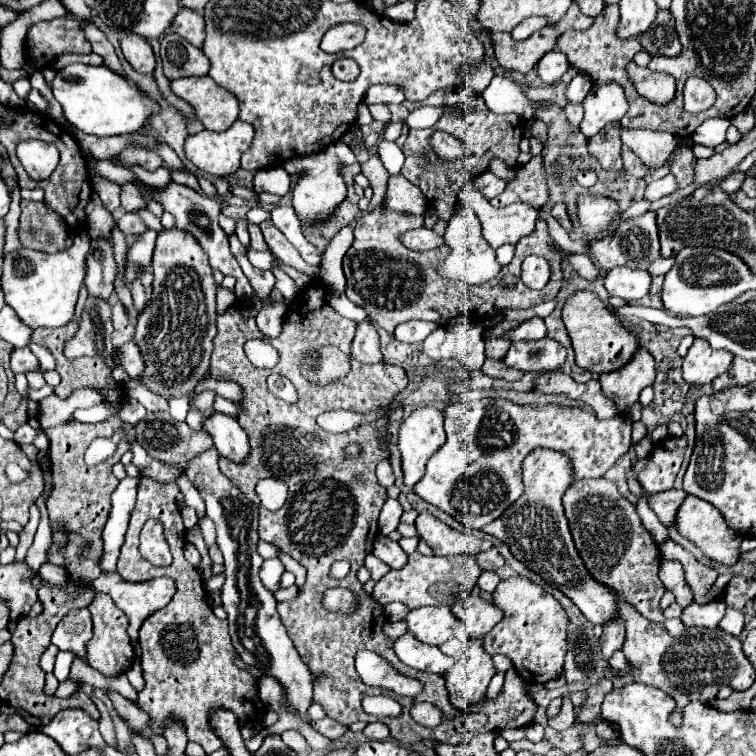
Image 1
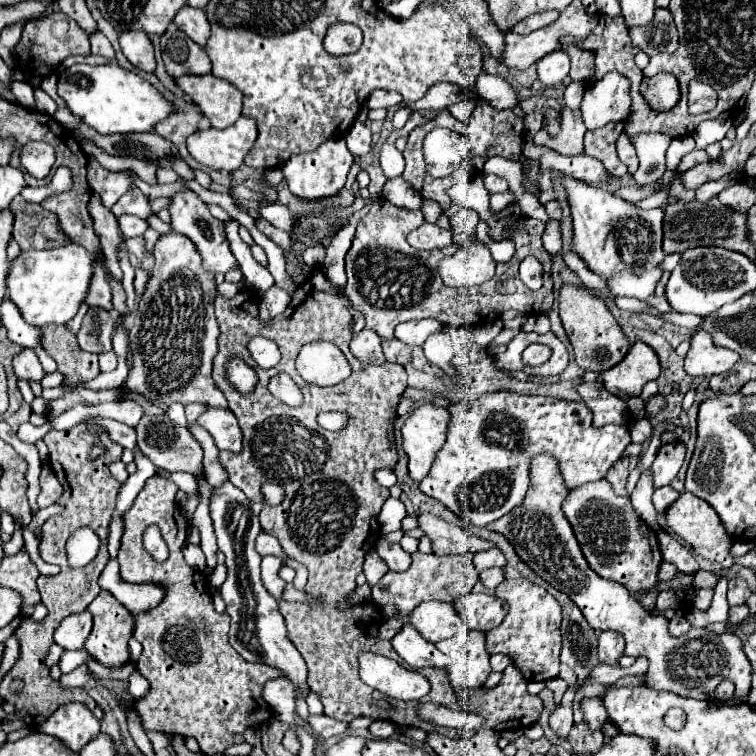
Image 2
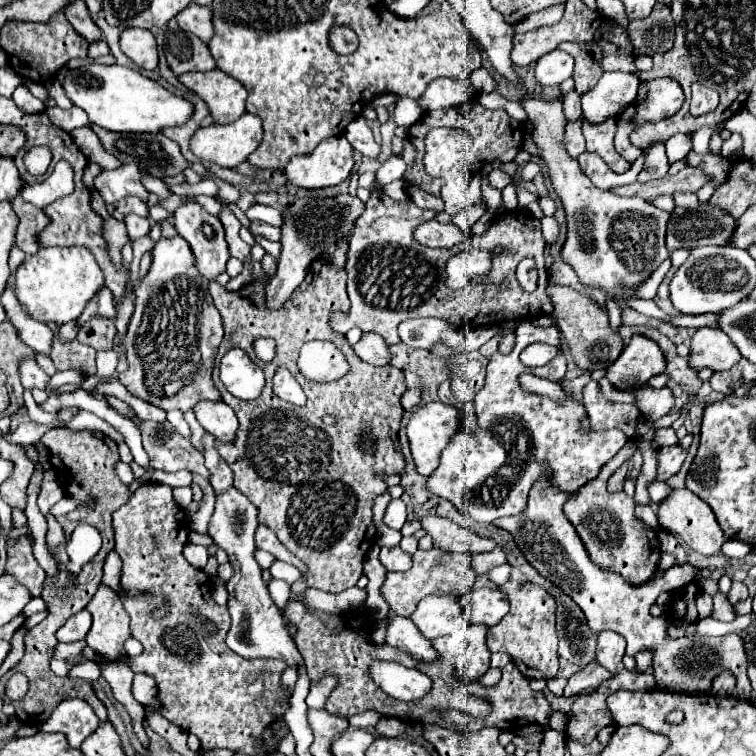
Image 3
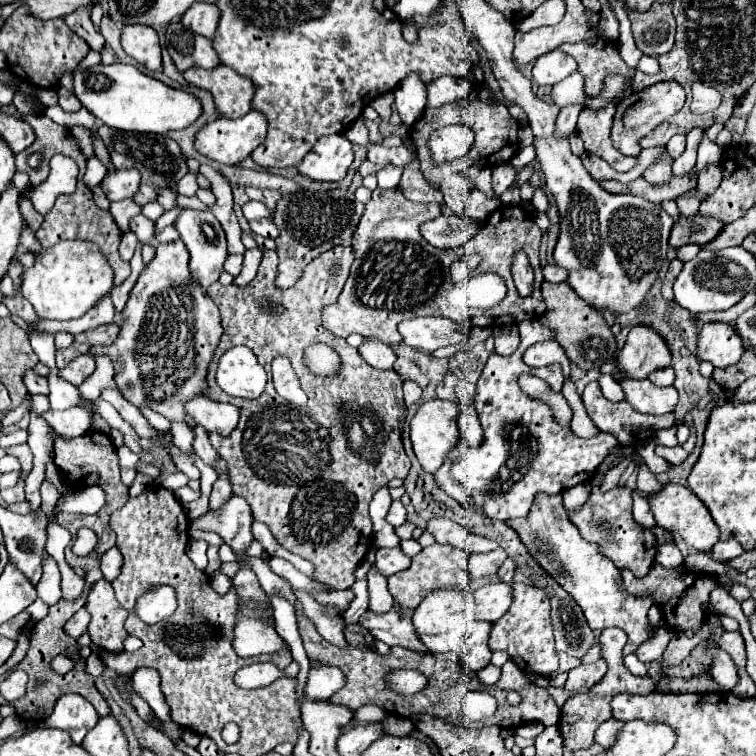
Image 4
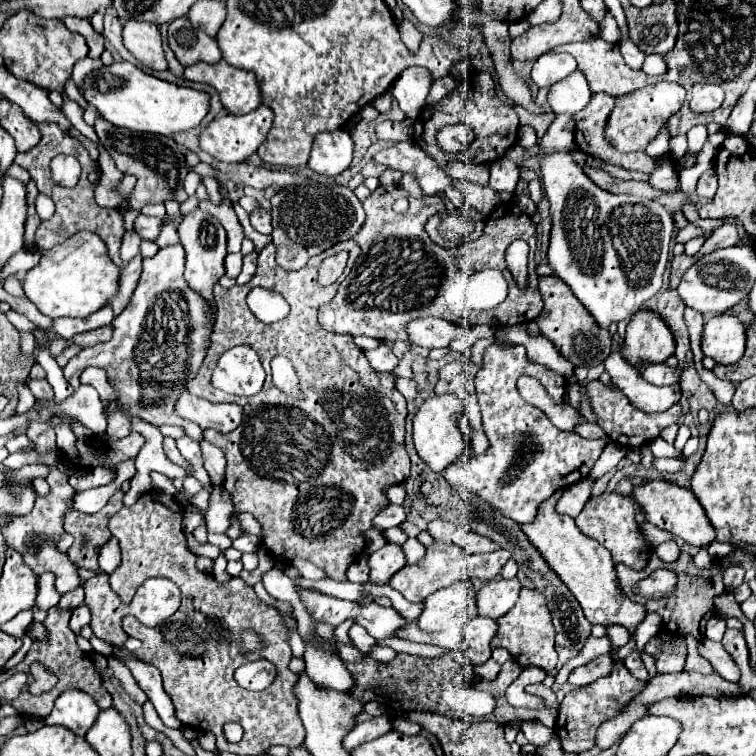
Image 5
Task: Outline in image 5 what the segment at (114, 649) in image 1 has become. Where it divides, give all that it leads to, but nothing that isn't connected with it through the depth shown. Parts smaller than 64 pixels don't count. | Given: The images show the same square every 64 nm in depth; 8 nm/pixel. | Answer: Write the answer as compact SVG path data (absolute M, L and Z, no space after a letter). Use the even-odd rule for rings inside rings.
M100 574L96 578L90 578L84 582L86 600L92 620L90 628L94 636L108 642L114 648L122 648L128 634L122 630L122 618L128 614L128 606L120 602L116 592L108 584L108 576Z

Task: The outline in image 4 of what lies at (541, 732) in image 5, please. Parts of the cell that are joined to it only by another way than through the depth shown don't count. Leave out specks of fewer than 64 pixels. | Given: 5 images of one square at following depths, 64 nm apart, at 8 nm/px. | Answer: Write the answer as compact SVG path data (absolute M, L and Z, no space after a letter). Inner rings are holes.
M532 722L532 724L522 724L522 726L518 726L518 728L516 728L516 734L522 736L522 738L536 738L542 730L544 730L542 724Z

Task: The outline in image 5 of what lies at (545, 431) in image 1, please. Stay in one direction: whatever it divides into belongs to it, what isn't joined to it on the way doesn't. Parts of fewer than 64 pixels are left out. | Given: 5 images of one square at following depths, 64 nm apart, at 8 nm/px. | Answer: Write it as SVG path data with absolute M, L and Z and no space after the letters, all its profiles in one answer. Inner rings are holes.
M492 344L484 354L480 372L476 374L476 396L490 446L484 454L464 452L454 464L440 472L454 492L460 494L462 488L466 488L486 500L492 510L516 522L532 522L542 500L552 496L556 490L564 490L574 482L584 480L600 458L604 446L610 444L608 438L586 440L576 432L558 430L540 408L520 398L516 380L524 374L536 376L556 402L564 400L566 380L560 374L546 366L528 362L524 346L502 348Z

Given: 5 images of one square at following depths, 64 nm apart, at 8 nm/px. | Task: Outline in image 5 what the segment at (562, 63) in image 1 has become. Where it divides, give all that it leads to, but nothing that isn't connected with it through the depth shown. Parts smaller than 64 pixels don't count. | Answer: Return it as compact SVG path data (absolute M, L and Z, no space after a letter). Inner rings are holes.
M548 52L540 56L532 66L532 82L538 88L550 88L576 70L576 60L568 54Z

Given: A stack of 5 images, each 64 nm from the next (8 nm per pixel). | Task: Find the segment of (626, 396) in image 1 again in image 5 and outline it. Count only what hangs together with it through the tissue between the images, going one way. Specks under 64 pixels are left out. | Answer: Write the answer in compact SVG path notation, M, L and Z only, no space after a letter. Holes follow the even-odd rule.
M642 310L632 316L620 354L640 372L644 364L664 364L674 350L674 336L664 320L650 310Z

